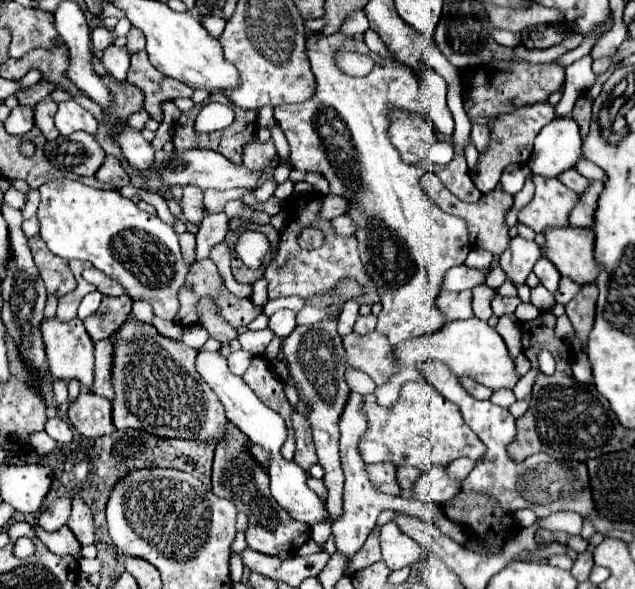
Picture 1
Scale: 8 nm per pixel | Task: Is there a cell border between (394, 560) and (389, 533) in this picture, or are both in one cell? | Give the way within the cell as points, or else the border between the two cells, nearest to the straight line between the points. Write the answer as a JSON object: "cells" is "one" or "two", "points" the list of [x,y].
{"cells":"one","points":[[398,547]]}

